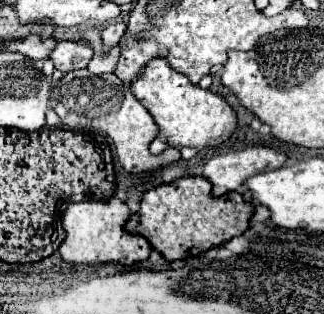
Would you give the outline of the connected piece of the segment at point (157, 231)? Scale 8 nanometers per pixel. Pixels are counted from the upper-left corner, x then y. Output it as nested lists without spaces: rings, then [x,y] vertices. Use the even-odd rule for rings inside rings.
[[[181,177],[169,185],[149,189],[141,199],[139,211],[125,223],[125,229],[133,235],[145,237],[167,261],[177,261],[189,255],[199,255],[241,235],[249,227],[251,215],[253,205],[243,201],[239,193],[211,197],[209,181],[201,177]]]

